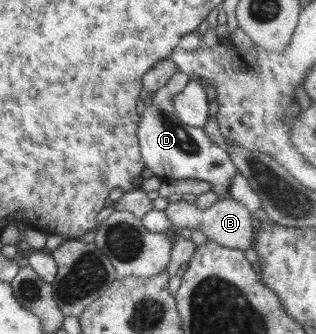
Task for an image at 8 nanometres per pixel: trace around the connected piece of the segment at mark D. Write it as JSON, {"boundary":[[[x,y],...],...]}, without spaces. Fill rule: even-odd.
{"boundary":[[[178,70],[165,87],[153,93],[138,123],[138,145],[146,169],[161,179],[199,179],[211,184],[219,200],[231,198],[230,186],[237,174],[229,153],[212,143],[202,128],[188,126],[174,112],[174,95],[184,90],[190,77]]]}

